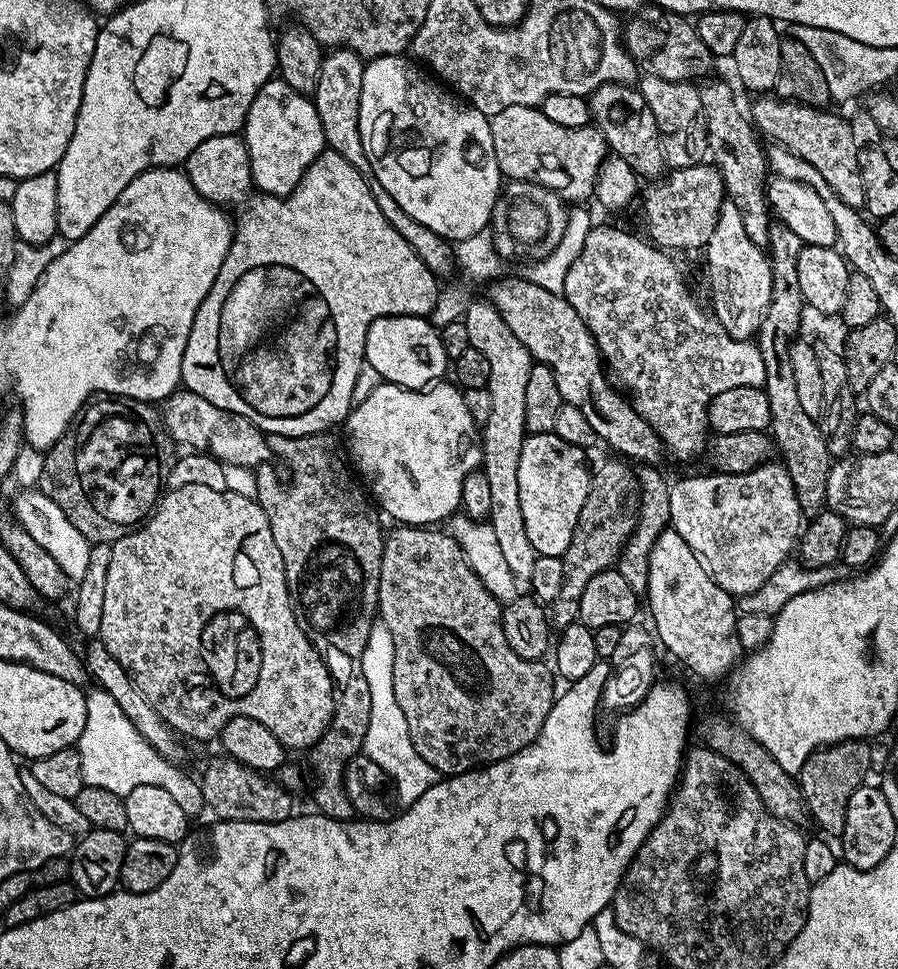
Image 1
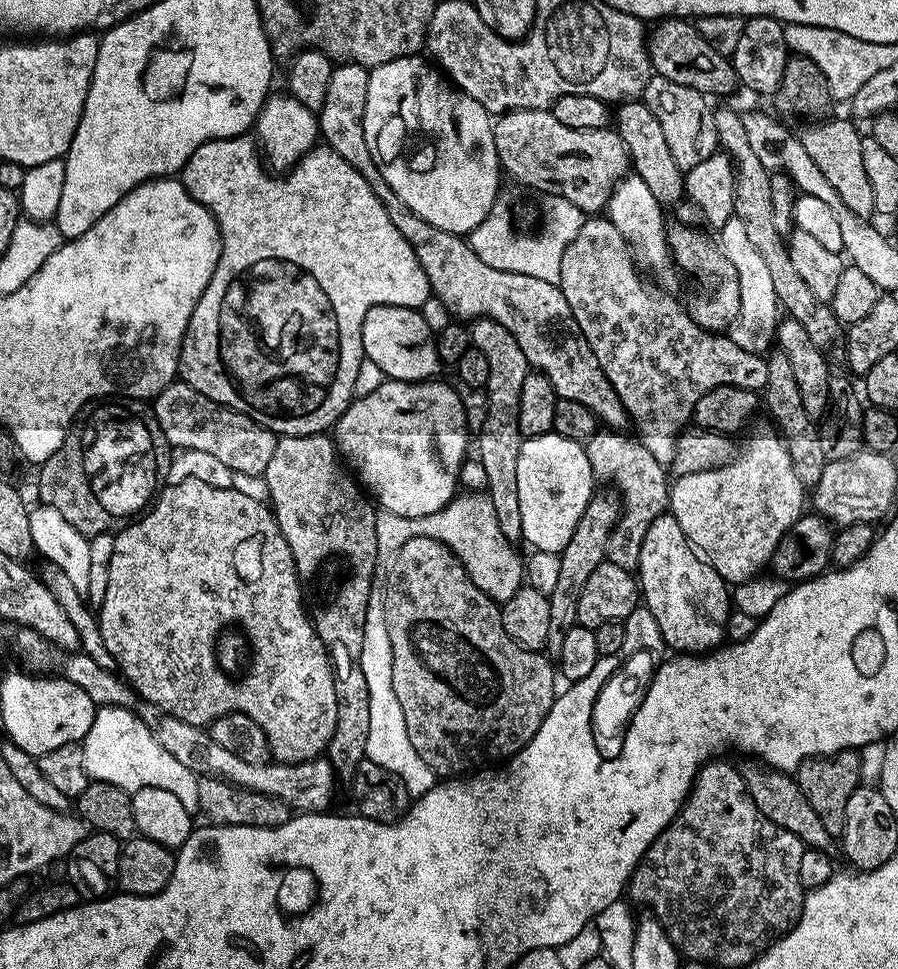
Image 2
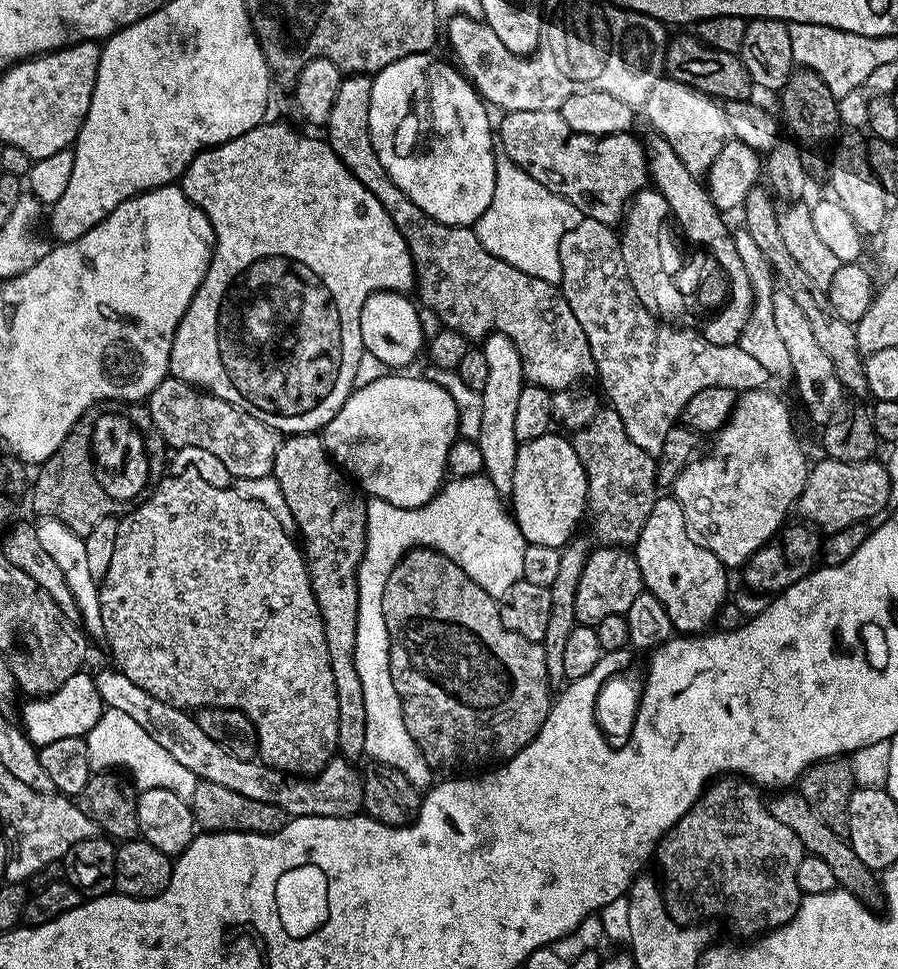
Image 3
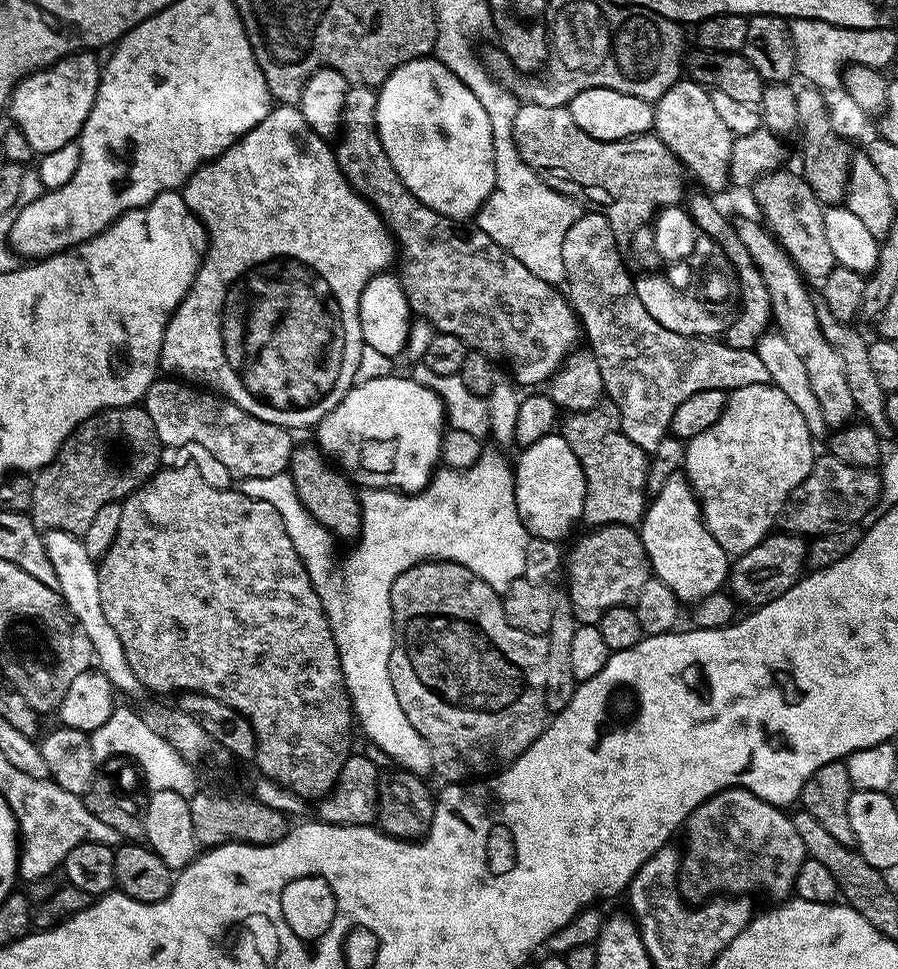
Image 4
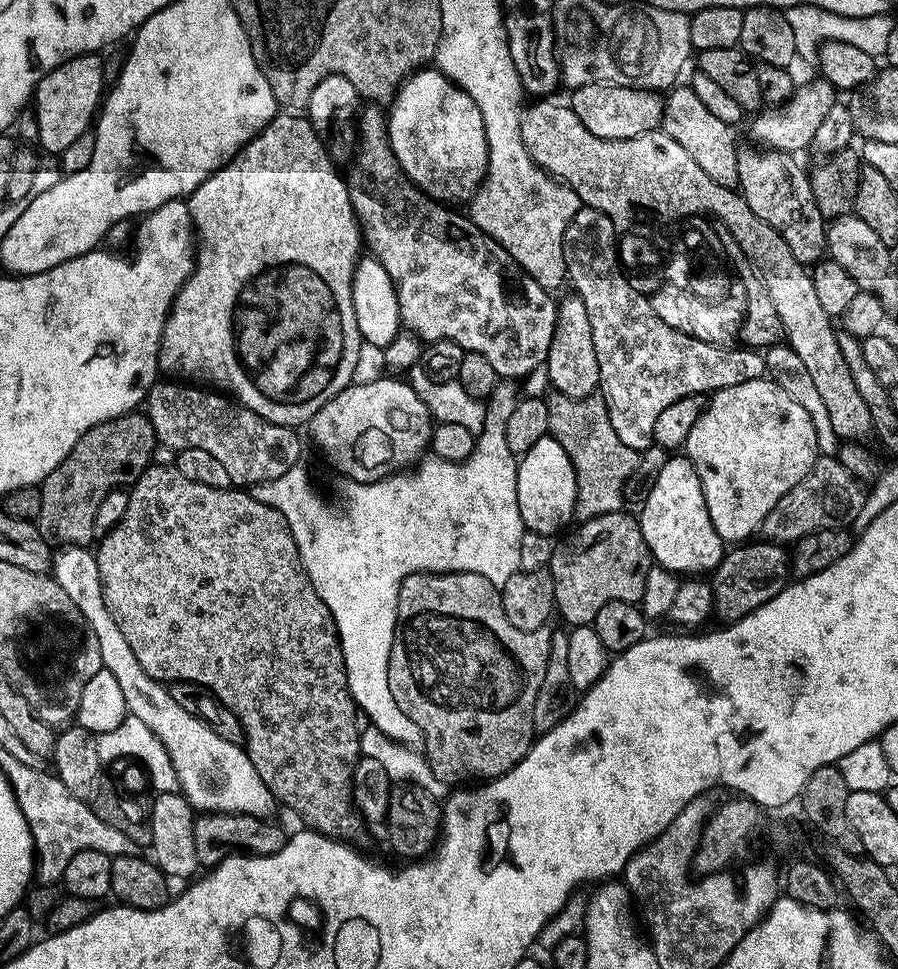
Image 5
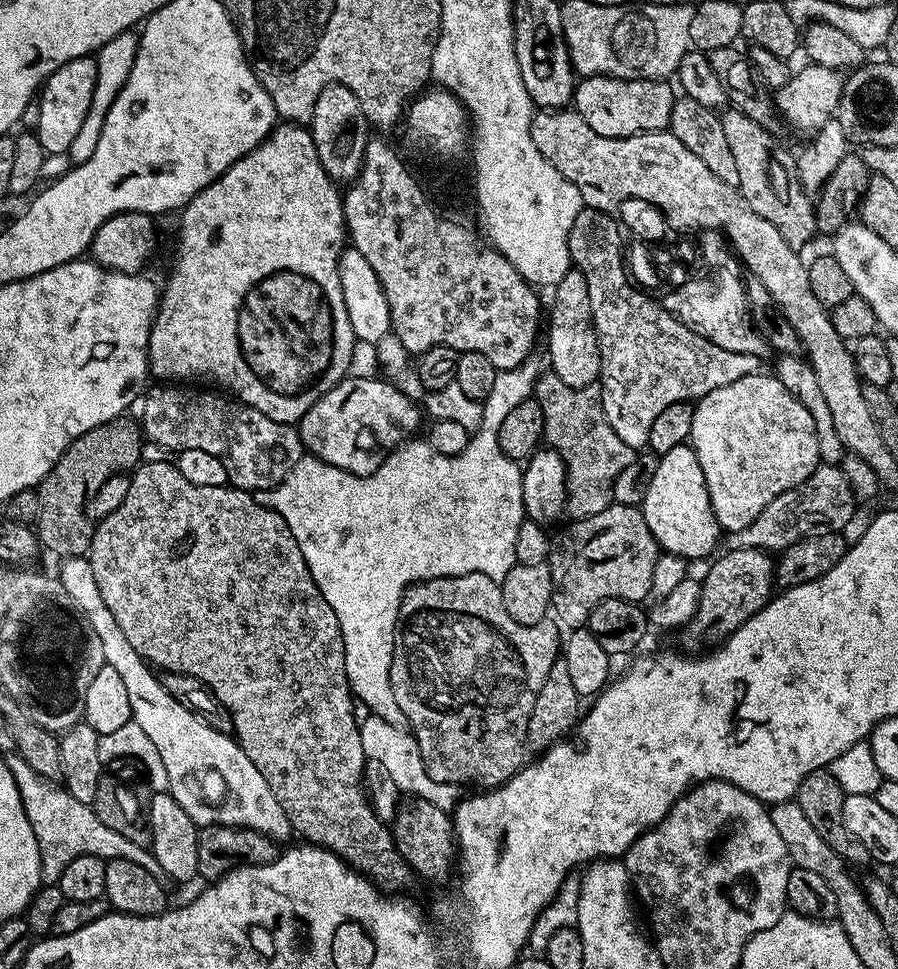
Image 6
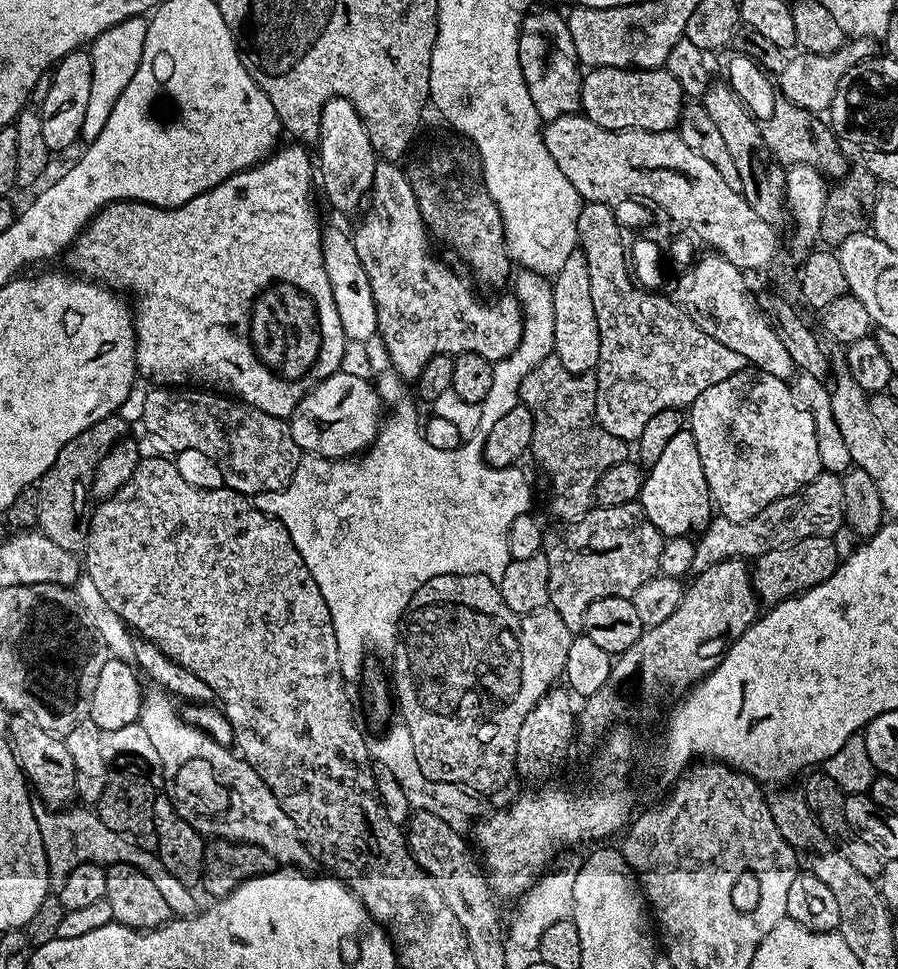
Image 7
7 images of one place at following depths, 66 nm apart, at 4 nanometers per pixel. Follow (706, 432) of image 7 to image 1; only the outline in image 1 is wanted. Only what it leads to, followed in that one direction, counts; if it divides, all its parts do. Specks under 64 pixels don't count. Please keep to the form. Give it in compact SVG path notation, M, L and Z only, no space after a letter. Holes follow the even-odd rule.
M769 462L746 474L717 471L712 475L716 476L688 476L685 480L671 485L670 527L678 534L682 534L682 542L686 542L686 546L690 546L690 550L694 550L697 558L704 561L704 568L714 578L714 582L718 582L718 586L722 586L722 590L729 592L733 598L739 598L758 590L758 586L762 586L762 582L766 582L766 578L770 578L770 574L774 574L774 570L778 570L778 566L782 566L784 561L793 555L802 531L800 507L798 506L798 498L794 494L794 482L790 482L790 474L785 470L783 463Z

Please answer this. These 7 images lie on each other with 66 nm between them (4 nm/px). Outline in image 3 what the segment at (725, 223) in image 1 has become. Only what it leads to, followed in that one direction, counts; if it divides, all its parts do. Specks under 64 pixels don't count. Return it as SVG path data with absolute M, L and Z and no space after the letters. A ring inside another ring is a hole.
M740 230L733 235L734 246L738 248L738 254L742 257L742 266L746 266L746 274L750 277L750 286L754 290L754 306L752 317L740 335L738 347L746 350L746 354L752 355L760 365L766 369L766 374L773 380L792 380L792 367L790 366L790 353L786 351L786 345L778 335L778 325L774 323L774 273L772 267L766 262L766 254L758 250L754 238L750 234Z

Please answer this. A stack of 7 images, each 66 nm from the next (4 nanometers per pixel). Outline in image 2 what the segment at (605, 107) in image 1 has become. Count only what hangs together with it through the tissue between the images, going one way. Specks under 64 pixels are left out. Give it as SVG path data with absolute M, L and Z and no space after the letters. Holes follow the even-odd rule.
M633 98L627 102L621 103L620 108L615 109L614 112L614 131L618 135L628 151L628 158L630 161L631 171L640 178L643 182L646 182L647 189L654 194L654 197L663 206L669 206L669 204L676 204L685 195L684 190L684 177L685 173L678 166L678 162L674 162L674 154L670 154L670 146L666 146L666 138L662 134L662 125L658 123L658 118L654 118L654 114L644 103L643 99Z

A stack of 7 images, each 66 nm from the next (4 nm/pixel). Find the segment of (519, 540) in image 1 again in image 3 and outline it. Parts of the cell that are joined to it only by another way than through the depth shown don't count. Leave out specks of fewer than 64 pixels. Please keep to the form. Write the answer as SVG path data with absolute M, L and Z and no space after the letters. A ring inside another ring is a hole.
M494 332L485 336L482 350L486 354L486 366L490 366L490 375L486 377L486 386L482 396L482 434L478 441L480 460L484 463L483 475L494 482L500 495L508 498L512 495L514 486L514 466L518 441L514 434L514 418L518 407L518 394L522 394L526 383L524 378L524 363L510 338L506 334Z

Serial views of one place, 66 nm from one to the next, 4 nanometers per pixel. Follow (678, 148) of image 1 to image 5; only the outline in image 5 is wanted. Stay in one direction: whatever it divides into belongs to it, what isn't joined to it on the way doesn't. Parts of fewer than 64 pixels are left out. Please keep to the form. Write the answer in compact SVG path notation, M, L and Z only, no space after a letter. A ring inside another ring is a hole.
M673 87L667 93L664 101L662 131L670 138L674 138L674 142L678 142L678 146L682 146L682 150L686 150L686 154L690 154L690 158L694 158L694 162L698 162L698 166L702 166L702 170L710 174L714 182L718 182L718 186L736 188L738 185L738 158L736 157L738 143L736 144L735 138L732 137L733 129L706 110L706 106L695 94L693 87L680 87Z

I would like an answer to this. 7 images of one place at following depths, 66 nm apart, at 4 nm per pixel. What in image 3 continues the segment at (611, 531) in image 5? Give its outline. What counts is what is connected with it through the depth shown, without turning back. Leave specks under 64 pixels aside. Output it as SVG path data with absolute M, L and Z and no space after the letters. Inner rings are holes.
M593 547L588 553L586 566L582 566L578 592L574 594L576 619L581 625L595 626L602 618L625 615L642 591L645 591L642 570L638 570L636 557L629 549Z

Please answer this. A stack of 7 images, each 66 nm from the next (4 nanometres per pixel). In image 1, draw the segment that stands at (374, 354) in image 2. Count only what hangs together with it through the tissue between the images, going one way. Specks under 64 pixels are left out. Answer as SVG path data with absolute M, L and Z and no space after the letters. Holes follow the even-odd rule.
M383 316L370 326L366 334L364 359L367 367L378 370L381 381L386 384L397 384L403 388L426 388L445 379L444 371L449 371L450 361L446 350L442 350L442 338L432 325L431 319L423 316Z

